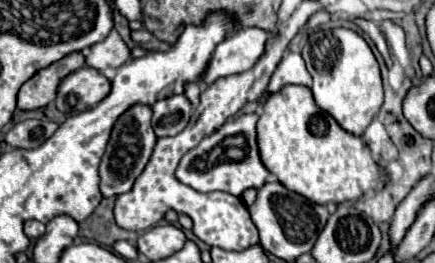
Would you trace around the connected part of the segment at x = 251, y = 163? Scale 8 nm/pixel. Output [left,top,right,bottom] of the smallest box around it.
[175,114,267,196]

